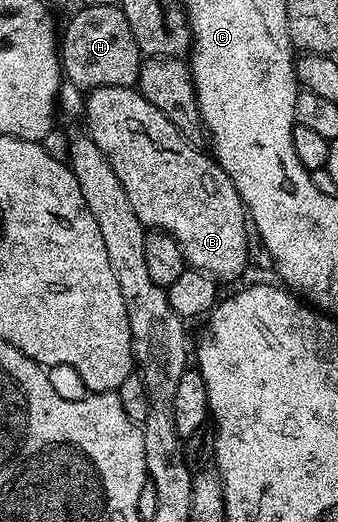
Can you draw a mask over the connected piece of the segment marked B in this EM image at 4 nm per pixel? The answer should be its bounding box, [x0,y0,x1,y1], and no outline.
[85,87,249,281]

